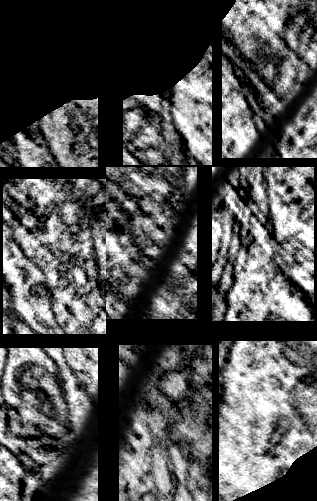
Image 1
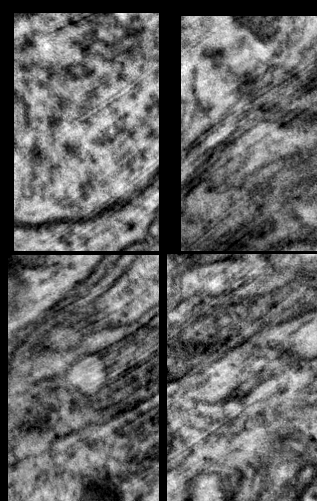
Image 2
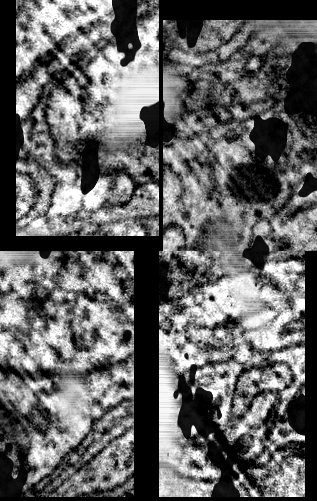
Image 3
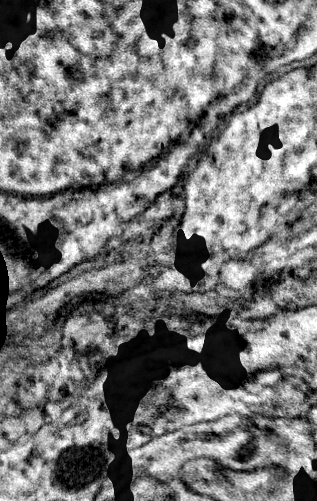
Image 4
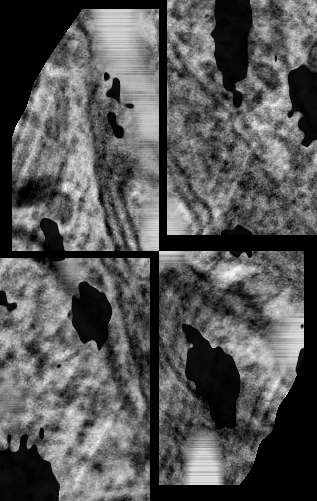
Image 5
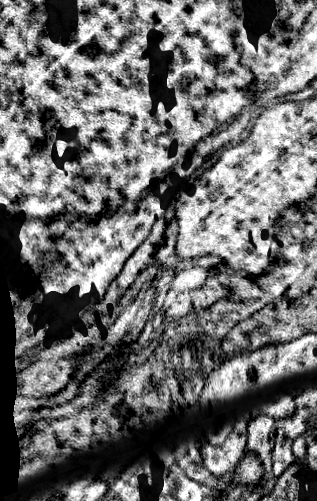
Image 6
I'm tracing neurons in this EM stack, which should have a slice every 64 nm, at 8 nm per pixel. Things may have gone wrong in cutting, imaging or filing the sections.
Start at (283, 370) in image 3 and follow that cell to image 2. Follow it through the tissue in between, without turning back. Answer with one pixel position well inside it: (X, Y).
(296, 445)

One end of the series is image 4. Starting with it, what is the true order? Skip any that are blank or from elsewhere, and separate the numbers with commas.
4, 6, 3, 2, 5, 1

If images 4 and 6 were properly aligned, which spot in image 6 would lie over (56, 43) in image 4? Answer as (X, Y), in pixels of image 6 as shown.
(43, 63)

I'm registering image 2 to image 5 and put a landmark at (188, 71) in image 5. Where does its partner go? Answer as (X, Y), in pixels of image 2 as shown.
(105, 415)

